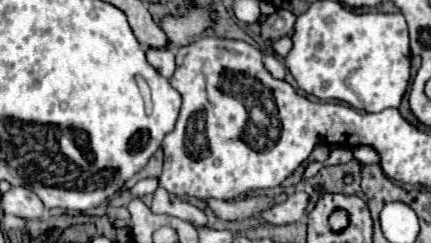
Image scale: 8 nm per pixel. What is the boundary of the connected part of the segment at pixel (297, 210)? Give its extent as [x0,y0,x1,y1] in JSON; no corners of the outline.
[262,193,308,227]

